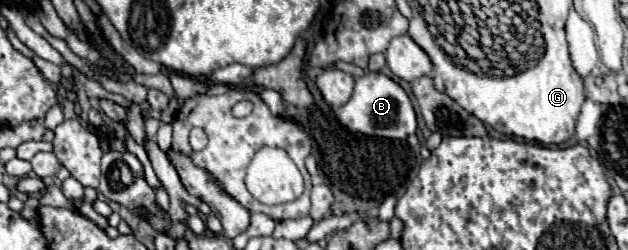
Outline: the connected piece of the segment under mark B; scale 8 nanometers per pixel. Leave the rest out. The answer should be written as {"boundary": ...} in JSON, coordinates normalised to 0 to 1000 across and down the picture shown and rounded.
{"boundary":[[[599,284],[583,292],[573,316],[567,316],[561,396],[535,436],[538,484],[564,532],[589,540],[589,548],[618,548],[618,556],[646,556],[650,540],[662,532],[662,452],[656,428],[653,388],[646,364],[618,300]]]}

